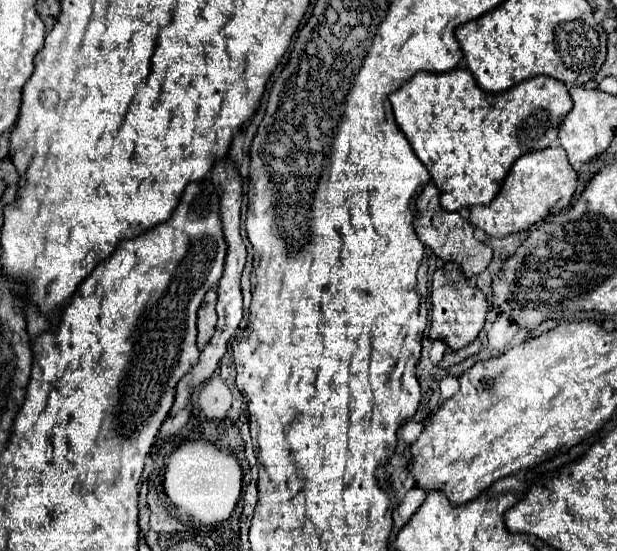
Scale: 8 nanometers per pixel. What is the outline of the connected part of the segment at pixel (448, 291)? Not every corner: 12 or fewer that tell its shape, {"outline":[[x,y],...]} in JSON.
{"outline":[[454,263],[432,275],[430,341],[472,343],[486,297]]}

